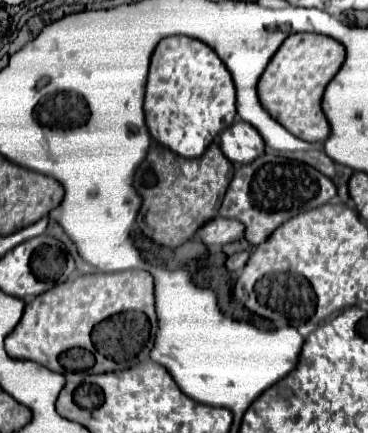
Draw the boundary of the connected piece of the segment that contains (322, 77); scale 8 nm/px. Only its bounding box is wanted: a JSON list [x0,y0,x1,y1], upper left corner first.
[258,33,344,141]

